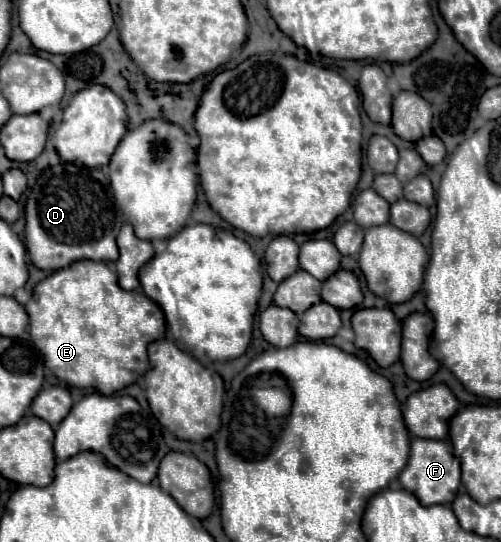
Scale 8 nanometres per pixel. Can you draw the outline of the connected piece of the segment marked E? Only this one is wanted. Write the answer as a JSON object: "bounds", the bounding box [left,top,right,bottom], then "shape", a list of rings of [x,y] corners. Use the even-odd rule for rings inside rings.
{"bounds":[25,261,165,395],"shape":[[[77,261],[39,281],[25,309],[29,315],[31,341],[45,355],[45,367],[71,387],[97,389],[103,395],[113,395],[115,391],[135,383],[135,379],[149,367],[147,345],[165,335],[163,309],[139,291],[121,289],[117,273],[97,261]]]}

